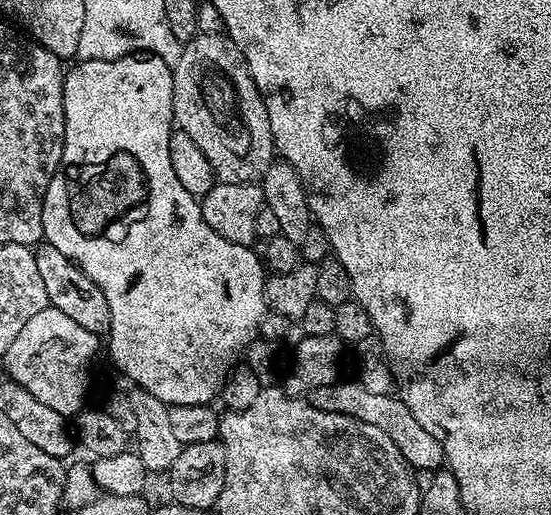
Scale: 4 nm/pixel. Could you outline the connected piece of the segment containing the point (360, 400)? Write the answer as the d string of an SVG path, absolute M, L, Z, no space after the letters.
M341 380L334 384L326 384L326 388L314 388L310 401L314 408L322 408L322 412L345 414L354 420L374 424L374 428L386 432L386 436L394 440L398 452L413 471L437 471L445 465L444 450L438 440L434 440L434 436L430 436L430 432L426 432L426 428L422 428L418 420L414 420L414 412L410 412L410 408L406 408L404 401L395 393L378 396L374 392L366 392L366 388L362 388L355 380Z

